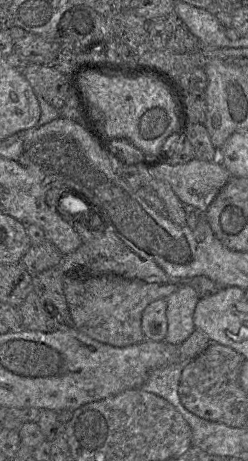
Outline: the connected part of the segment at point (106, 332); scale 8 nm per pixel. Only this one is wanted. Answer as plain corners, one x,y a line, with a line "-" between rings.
76,219
76,221
73,221
73,227
82,240
81,246
78,249
76,249
74,252
67,255
63,255
60,263
56,267
52,267
52,268
58,268
61,272
62,281
63,281
63,291
70,310
70,325
97,341
100,341
102,343
107,343
116,347
125,347
128,345
133,345
144,341
145,337
141,327
142,313
144,309
152,301
156,299
167,298
170,294
172,294
174,291
177,290
177,288
180,286
180,283
186,283
186,282
183,282
182,280
171,279
170,277
168,277
164,273
164,271
161,268
159,268
156,264
154,264
151,261
145,261
136,253
131,251
116,236
116,234
114,234
111,231
108,231
104,226
101,226
99,227
99,229
95,230
91,224
88,225
88,222

